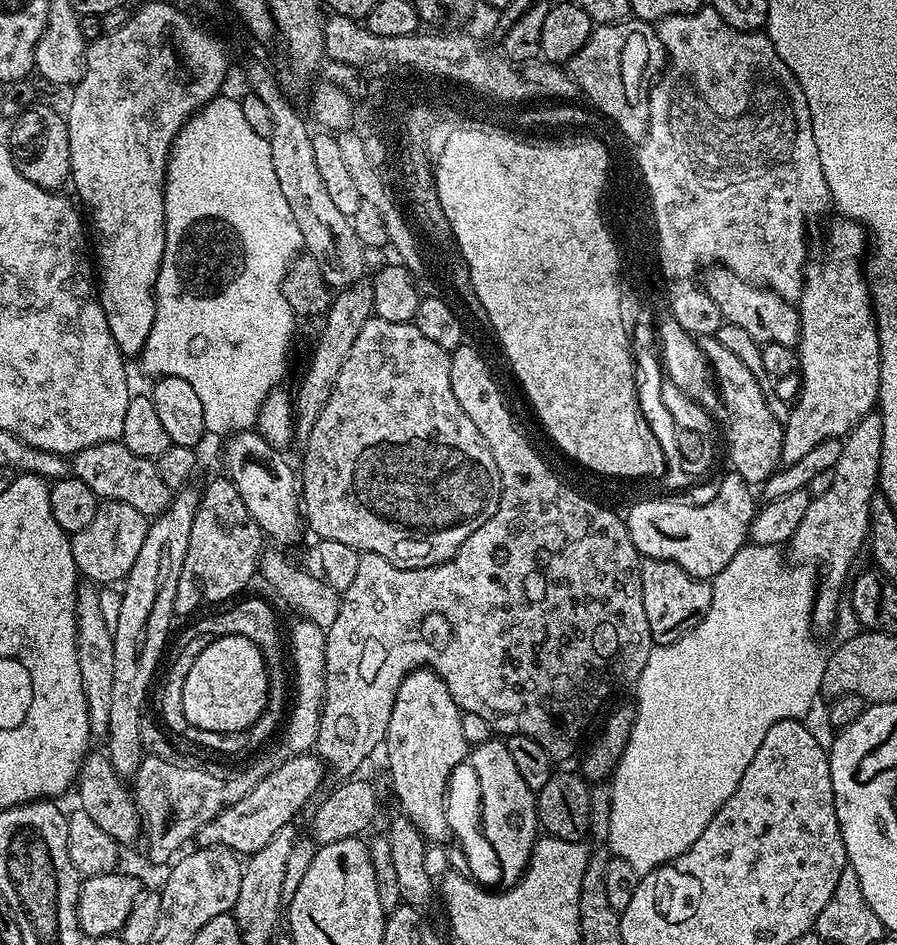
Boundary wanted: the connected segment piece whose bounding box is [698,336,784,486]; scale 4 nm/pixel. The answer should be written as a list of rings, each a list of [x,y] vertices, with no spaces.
[[[701,336],[698,341],[724,406],[722,421],[728,427],[728,456],[736,467],[733,468],[735,475],[744,479],[749,486],[763,485],[764,480],[770,478],[780,464],[784,425],[774,418],[774,410],[770,410],[768,396],[760,385],[761,377],[754,375],[715,336]]]

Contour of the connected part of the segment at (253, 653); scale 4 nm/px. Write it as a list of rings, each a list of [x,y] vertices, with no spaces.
[[[218,636],[198,654],[190,674],[186,674],[178,707],[184,711],[185,725],[231,733],[251,729],[267,701],[268,667],[258,646],[240,636]]]

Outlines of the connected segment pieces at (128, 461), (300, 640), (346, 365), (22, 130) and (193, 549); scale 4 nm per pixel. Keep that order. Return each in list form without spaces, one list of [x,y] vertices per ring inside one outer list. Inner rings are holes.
[[[120,440],[86,446],[75,453],[70,460],[70,472],[86,482],[86,486],[90,486],[98,498],[126,502],[126,506],[134,506],[134,510],[149,518],[162,515],[173,497],[158,474],[155,459],[134,454],[134,450],[127,448]]]
[[[300,618],[297,621],[292,628],[292,648],[290,644],[290,664],[294,669],[294,699],[291,701],[290,711],[282,728],[285,757],[302,756],[315,749],[320,729],[320,715],[324,710],[324,637],[326,632],[325,629],[319,628],[309,620]]]
[[[374,314],[362,326],[358,338],[354,338],[354,346],[350,346],[350,355],[342,362],[342,370],[338,370],[338,382],[334,382],[334,390],[330,394],[330,402],[318,414],[318,422],[310,430],[308,439],[303,445],[304,465],[298,468],[298,484],[302,489],[302,516],[317,532],[320,540],[346,542],[346,546],[354,546],[356,551],[373,552],[386,558],[399,568],[433,568],[436,564],[445,564],[455,556],[456,551],[482,526],[482,522],[490,522],[490,518],[498,510],[500,495],[504,487],[498,470],[498,462],[494,462],[494,454],[482,438],[478,426],[470,422],[466,410],[458,406],[458,398],[454,398],[454,386],[450,386],[449,349],[438,346],[438,342],[430,342],[422,330],[414,322],[386,322],[386,318],[378,318]]]
[[[37,102],[11,121],[11,125],[6,143],[22,178],[49,190],[63,189],[63,184],[67,185],[72,175],[67,119],[43,102]]]
[[[221,478],[203,485],[198,514],[194,514],[194,526],[190,526],[190,546],[186,546],[186,558],[176,587],[176,616],[188,616],[204,603],[228,602],[239,597],[251,582],[252,575],[257,575],[263,544],[266,544],[265,535],[258,522],[254,522],[250,510],[246,510],[231,480]]]

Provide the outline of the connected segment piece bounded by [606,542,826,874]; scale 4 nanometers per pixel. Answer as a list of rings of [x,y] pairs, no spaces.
[[[751,542],[744,545],[738,550],[738,554],[734,554],[734,558],[730,558],[730,563],[726,565],[726,570],[722,570],[711,581],[712,585],[712,605],[706,614],[706,618],[702,618],[702,622],[698,622],[698,626],[694,630],[690,630],[682,638],[678,638],[673,644],[658,644],[653,647],[650,658],[646,658],[646,666],[642,666],[642,674],[634,685],[636,691],[636,704],[634,703],[634,715],[632,718],[632,733],[624,747],[624,753],[619,764],[616,765],[616,771],[610,777],[610,787],[612,789],[612,809],[610,810],[610,826],[608,827],[608,838],[606,847],[615,859],[622,862],[630,862],[630,866],[634,866],[634,870],[638,873],[653,872],[658,866],[670,864],[674,858],[678,858],[686,850],[690,850],[690,846],[694,846],[694,842],[698,842],[702,830],[706,830],[706,826],[710,826],[710,818],[714,818],[714,814],[726,802],[726,798],[730,798],[730,794],[734,794],[734,790],[738,790],[738,786],[742,782],[742,774],[746,774],[746,766],[750,766],[750,762],[754,759],[754,754],[758,750],[758,746],[762,746],[762,738],[766,738],[766,730],[770,730],[770,726],[774,726],[783,720],[800,720],[812,708],[816,696],[821,695],[820,683],[822,682],[822,674],[824,673],[824,661],[826,652],[816,645],[817,637],[814,635],[812,626],[812,607],[816,601],[816,589],[818,587],[818,576],[809,565],[803,562],[789,563],[789,568],[784,568],[784,556],[779,547],[775,544],[753,544]]]

